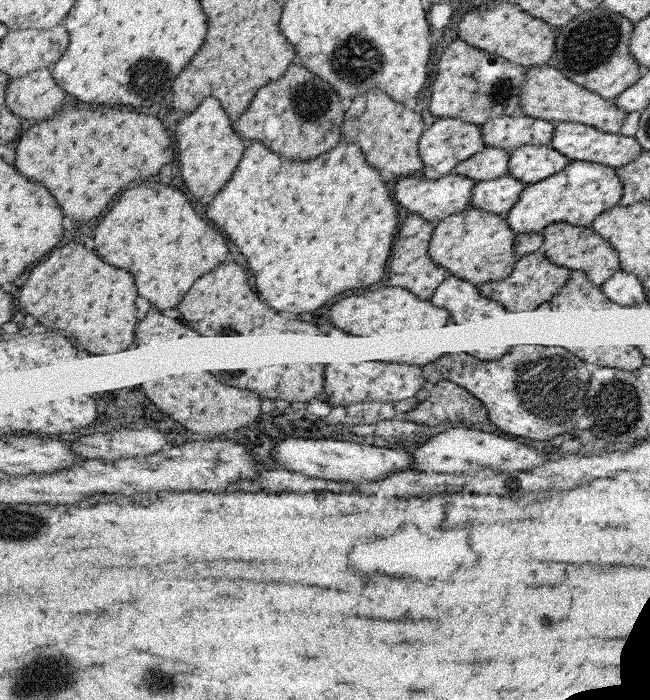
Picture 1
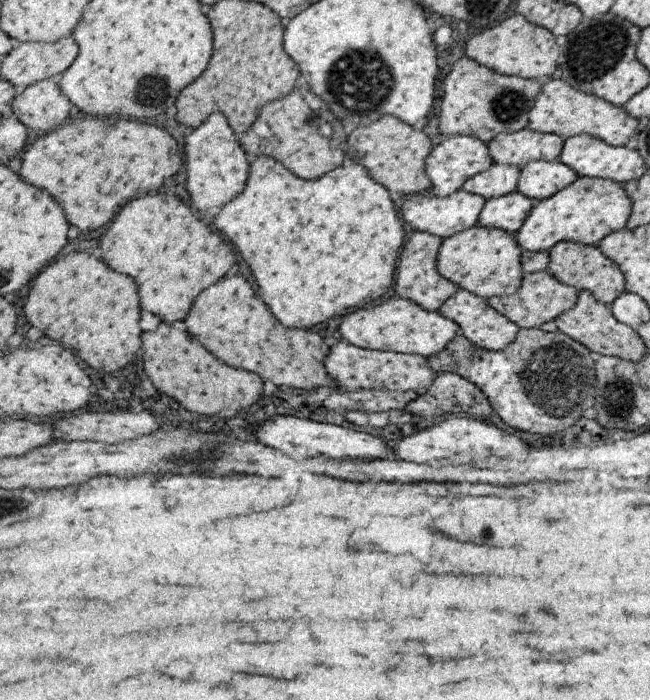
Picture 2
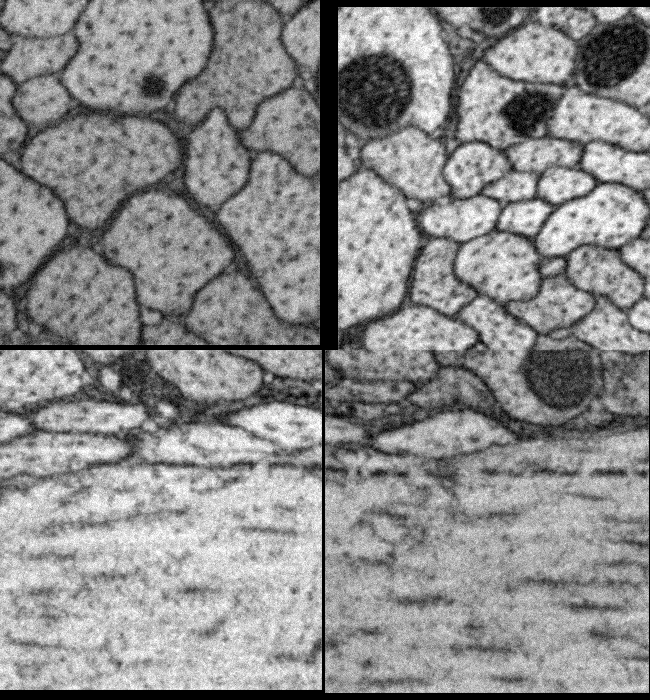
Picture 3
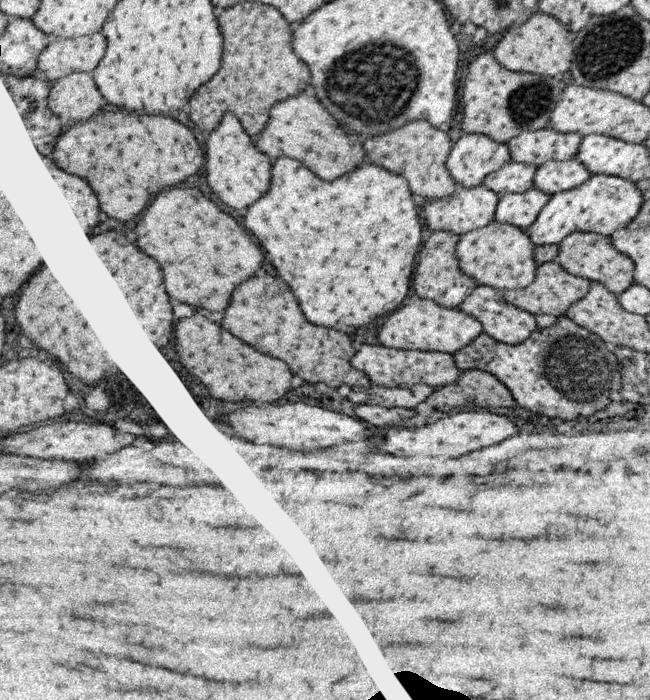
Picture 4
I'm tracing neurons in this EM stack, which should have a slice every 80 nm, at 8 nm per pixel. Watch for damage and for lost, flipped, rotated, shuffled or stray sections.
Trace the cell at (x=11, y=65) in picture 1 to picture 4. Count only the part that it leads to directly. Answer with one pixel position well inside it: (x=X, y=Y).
(x=62, y=58)

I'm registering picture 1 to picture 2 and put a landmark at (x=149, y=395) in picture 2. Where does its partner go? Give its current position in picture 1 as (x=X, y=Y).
(x=151, y=413)

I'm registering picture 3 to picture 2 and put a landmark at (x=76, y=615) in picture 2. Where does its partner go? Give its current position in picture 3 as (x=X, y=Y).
(x=73, y=605)

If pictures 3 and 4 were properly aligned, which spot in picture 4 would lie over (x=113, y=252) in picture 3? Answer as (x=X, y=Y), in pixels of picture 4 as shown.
(x=137, y=241)

